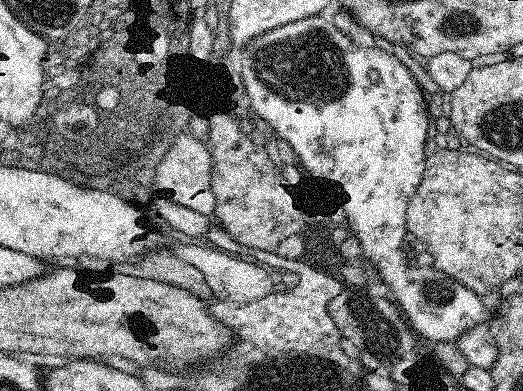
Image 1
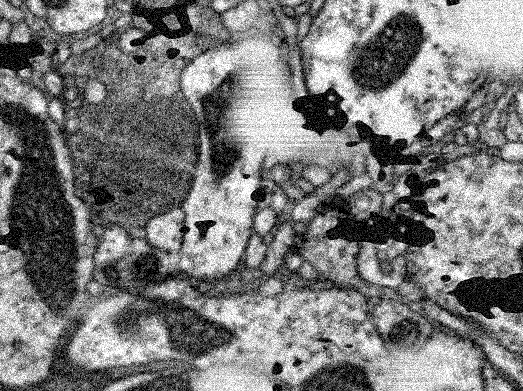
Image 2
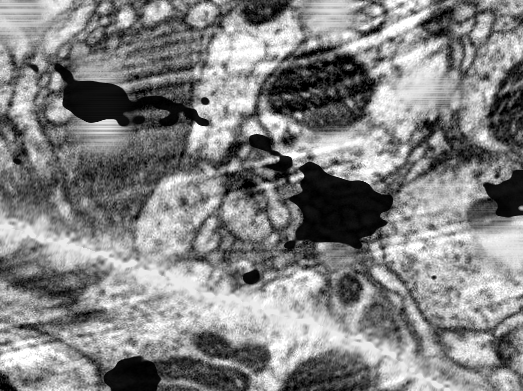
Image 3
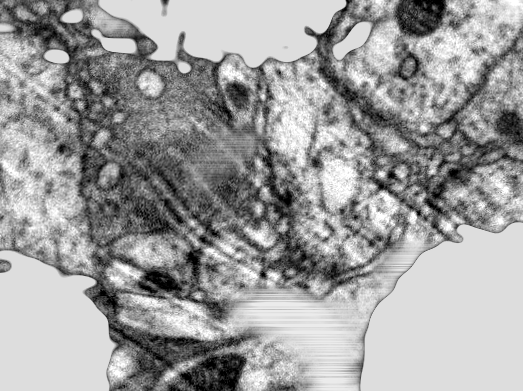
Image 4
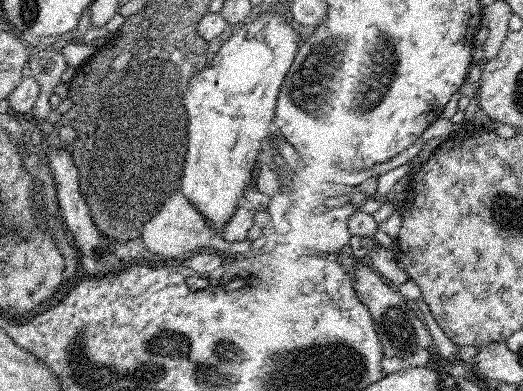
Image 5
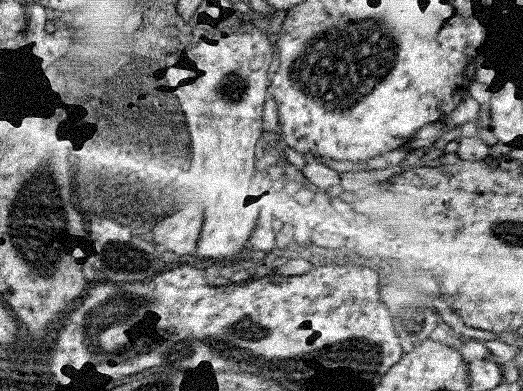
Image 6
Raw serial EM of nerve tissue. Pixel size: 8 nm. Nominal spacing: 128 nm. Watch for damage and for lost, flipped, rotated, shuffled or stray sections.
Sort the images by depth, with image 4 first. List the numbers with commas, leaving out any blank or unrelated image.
4, 2, 6, 5, 3, 1

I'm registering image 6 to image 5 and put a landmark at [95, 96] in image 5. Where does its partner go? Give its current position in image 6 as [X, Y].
[88, 81]

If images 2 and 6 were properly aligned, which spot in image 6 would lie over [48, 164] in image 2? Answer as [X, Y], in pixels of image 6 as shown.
[58, 168]

